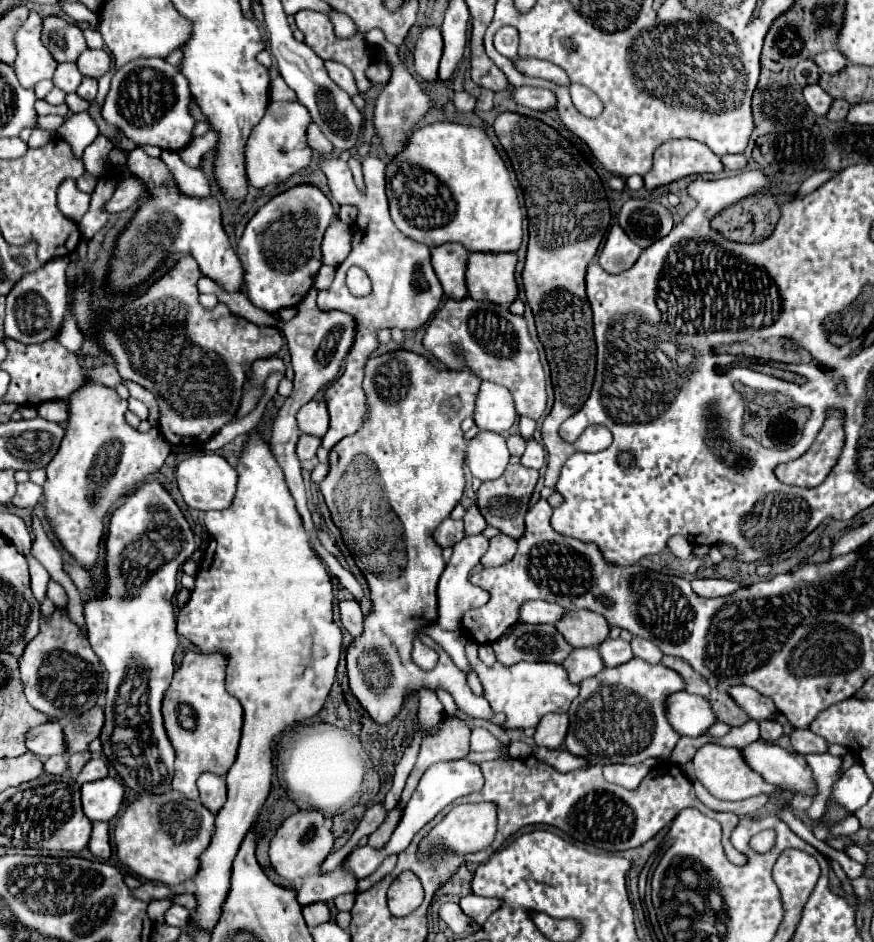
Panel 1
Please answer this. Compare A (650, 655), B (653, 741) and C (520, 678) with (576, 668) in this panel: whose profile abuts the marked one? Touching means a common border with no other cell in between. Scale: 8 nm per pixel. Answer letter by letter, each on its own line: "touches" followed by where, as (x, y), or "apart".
A: apart
B: touches (588, 678)
C: touches (568, 676)

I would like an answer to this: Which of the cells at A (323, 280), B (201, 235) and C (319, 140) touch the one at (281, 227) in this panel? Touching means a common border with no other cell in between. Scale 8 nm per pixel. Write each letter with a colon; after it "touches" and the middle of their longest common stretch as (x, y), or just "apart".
A: touches (316, 275)
B: touches (241, 265)
C: apart

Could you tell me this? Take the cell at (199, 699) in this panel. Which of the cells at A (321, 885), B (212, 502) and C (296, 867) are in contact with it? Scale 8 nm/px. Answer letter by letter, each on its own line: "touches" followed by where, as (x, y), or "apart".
A: apart
B: apart
C: apart

